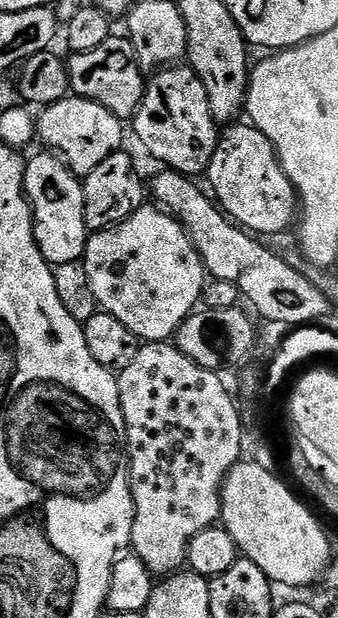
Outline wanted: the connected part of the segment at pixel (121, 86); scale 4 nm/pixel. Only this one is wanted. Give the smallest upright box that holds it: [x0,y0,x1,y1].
[66,34,146,122]

